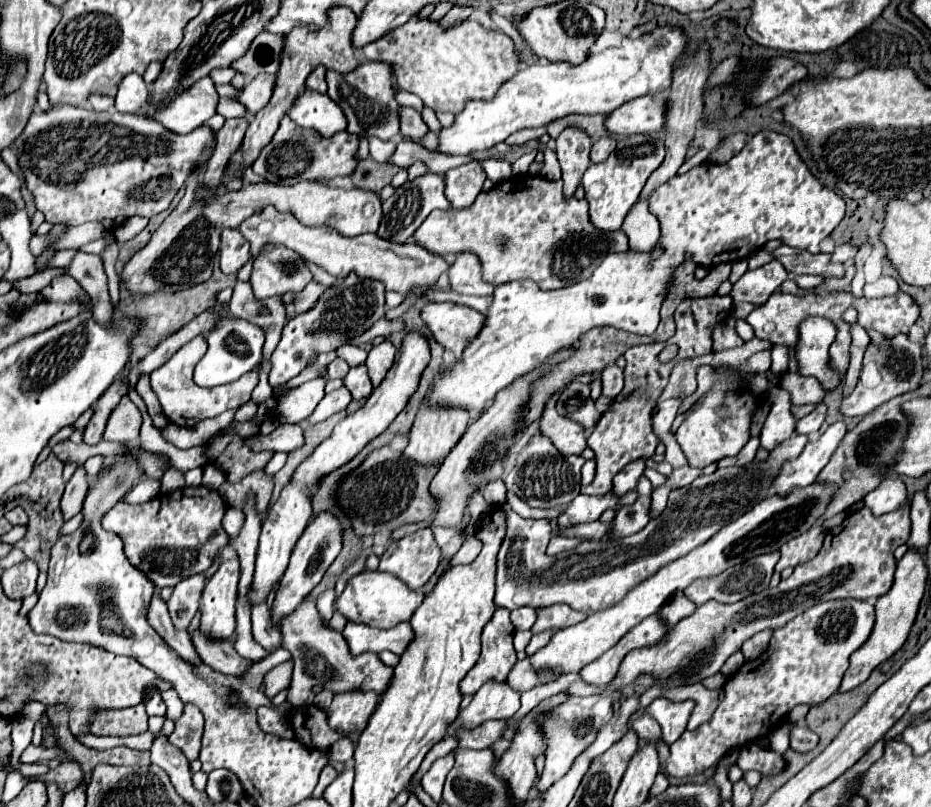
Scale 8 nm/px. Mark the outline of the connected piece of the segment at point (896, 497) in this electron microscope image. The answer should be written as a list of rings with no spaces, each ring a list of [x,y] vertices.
[[[885,477],[885,481],[873,489],[871,493],[865,495],[865,505],[873,511],[873,515],[883,515],[891,513],[895,509],[901,509],[903,505],[909,503],[909,495],[905,489],[905,483],[899,477]]]

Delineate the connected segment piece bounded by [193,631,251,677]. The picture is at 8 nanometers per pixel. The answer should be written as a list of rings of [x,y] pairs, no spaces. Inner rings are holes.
[[[199,631],[193,635],[193,643],[201,659],[215,671],[231,677],[243,677],[247,673],[247,667],[251,667],[251,661],[237,655],[231,641],[209,641]]]

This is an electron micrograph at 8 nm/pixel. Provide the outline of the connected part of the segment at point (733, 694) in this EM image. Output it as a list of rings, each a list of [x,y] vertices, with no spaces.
[[[837,599],[837,601],[825,601],[819,603],[805,613],[797,615],[793,621],[789,621],[785,627],[773,631],[773,639],[769,643],[769,649],[761,653],[757,659],[747,661],[727,683],[725,687],[725,701],[719,703],[717,711],[713,713],[711,721],[701,725],[695,731],[685,731],[679,741],[671,745],[671,753],[667,757],[665,771],[673,777],[689,777],[699,775],[705,769],[713,767],[729,749],[745,747],[757,737],[769,735],[773,729],[777,729],[783,721],[783,717],[799,703],[805,705],[817,705],[823,703],[827,697],[831,697],[837,687],[841,685],[843,673],[849,667],[849,655],[859,649],[867,637],[871,635],[875,623],[875,609],[873,601],[855,601],[855,599]]]

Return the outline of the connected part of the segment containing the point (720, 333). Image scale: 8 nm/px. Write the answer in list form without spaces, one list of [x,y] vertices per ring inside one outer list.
[[[727,319],[725,325],[717,325],[717,329],[713,331],[713,351],[733,349],[733,347],[741,347],[741,345],[745,343],[745,341],[735,333],[733,321],[735,321],[735,319]]]

